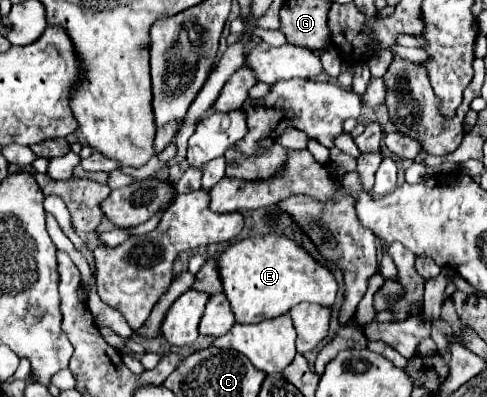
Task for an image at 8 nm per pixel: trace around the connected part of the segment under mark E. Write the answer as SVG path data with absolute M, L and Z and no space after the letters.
M250 236L230 244L216 258L224 294L238 324L256 324L288 314L300 302L332 306L336 300L336 280L304 248L284 236Z

